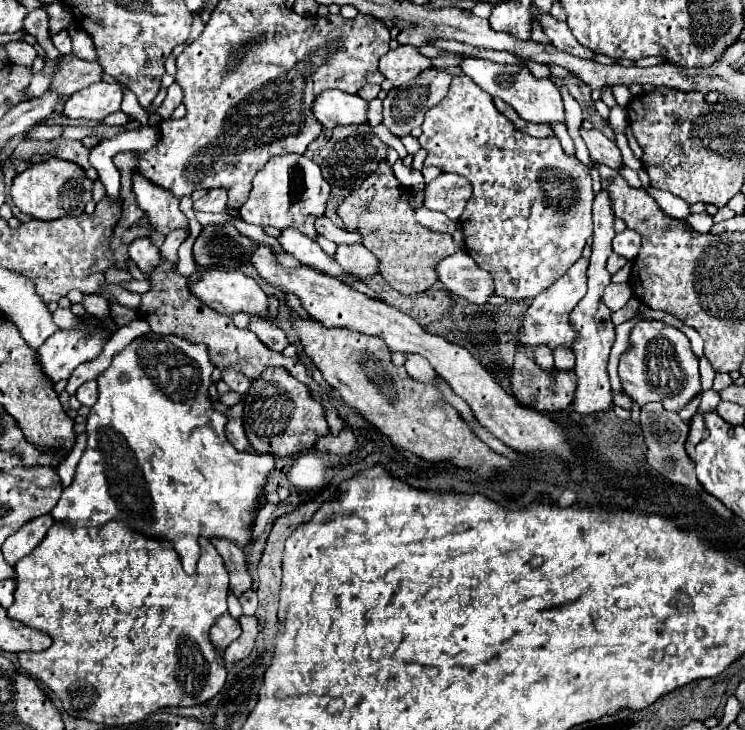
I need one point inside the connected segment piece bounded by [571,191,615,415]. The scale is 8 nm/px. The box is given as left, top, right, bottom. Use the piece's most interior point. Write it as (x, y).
(596, 332)

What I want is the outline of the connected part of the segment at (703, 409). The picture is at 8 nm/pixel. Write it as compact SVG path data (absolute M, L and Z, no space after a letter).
M715 389L703 391L697 413L711 413L711 411L715 411L715 409L717 409L717 405L719 405L719 401L721 401L721 399L719 399L719 393L717 393Z

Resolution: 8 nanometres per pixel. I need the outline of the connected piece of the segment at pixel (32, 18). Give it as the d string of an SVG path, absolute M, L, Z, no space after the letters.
M35 9L25 19L25 31L36 37L37 42L46 52L45 61L55 60L60 56L49 37L49 25L47 25L47 13L43 9Z

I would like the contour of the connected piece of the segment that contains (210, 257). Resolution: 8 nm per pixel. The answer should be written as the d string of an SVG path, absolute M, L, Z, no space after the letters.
M229 221L205 225L193 245L193 257L201 267L239 267L241 261L249 263L253 251L255 241L241 235Z

